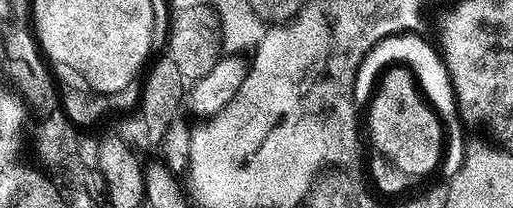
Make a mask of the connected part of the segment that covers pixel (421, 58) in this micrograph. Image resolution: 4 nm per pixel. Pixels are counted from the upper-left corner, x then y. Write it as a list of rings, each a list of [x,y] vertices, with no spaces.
[[[406,33],[403,35],[392,35],[385,38],[370,49],[364,58],[362,74],[369,75],[371,82],[380,80],[382,73],[390,67],[402,65],[413,72],[423,96],[429,100],[430,106],[437,112],[438,119],[441,120],[444,130],[447,132],[447,155],[453,158],[453,161],[461,160],[465,155],[465,144],[467,134],[461,128],[461,118],[463,118],[460,107],[457,104],[457,95],[454,93],[453,79],[449,76],[449,70],[446,69],[442,54],[433,46],[421,38],[417,33]]]

